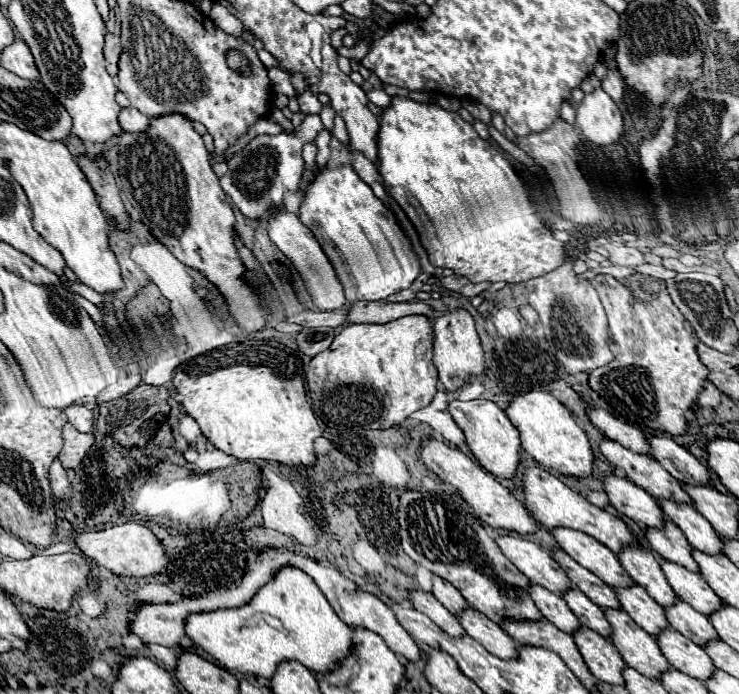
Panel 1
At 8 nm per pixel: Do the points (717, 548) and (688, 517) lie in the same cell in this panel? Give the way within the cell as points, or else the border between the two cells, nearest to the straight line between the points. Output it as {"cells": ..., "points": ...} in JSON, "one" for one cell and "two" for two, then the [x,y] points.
{"cells":"one","points":[[705,529]]}

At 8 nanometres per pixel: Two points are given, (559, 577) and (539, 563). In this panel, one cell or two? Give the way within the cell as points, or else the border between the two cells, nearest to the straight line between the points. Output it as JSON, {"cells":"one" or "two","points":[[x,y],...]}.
{"cells":"one","points":[[546,568],[541,562]]}

